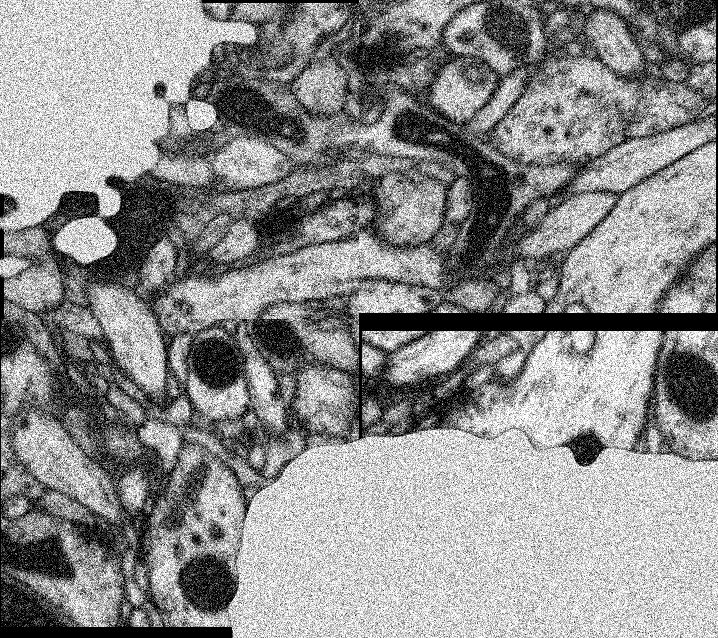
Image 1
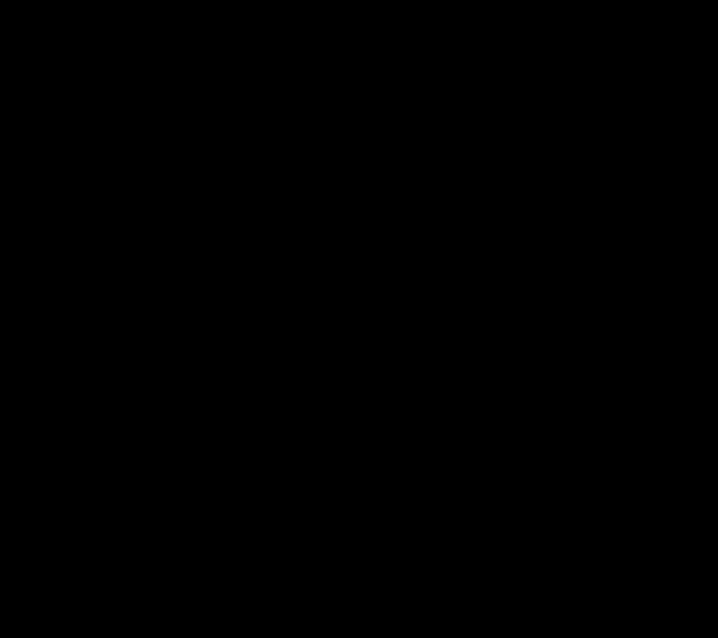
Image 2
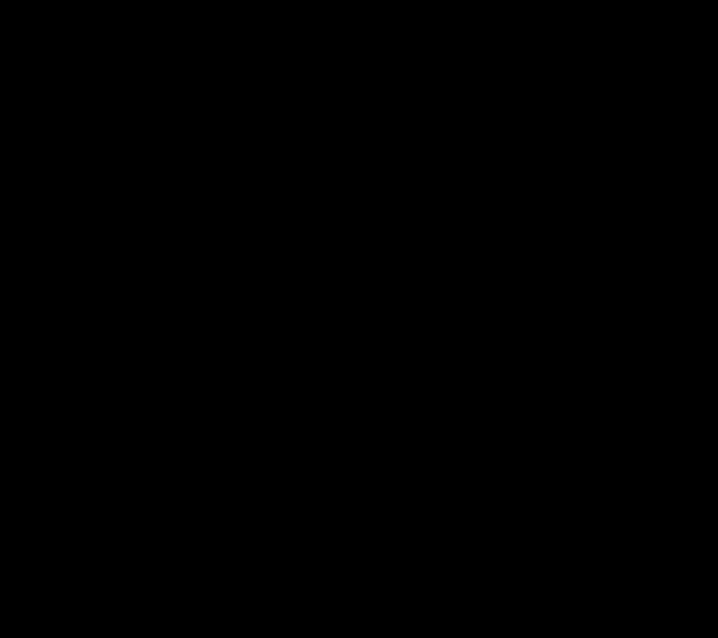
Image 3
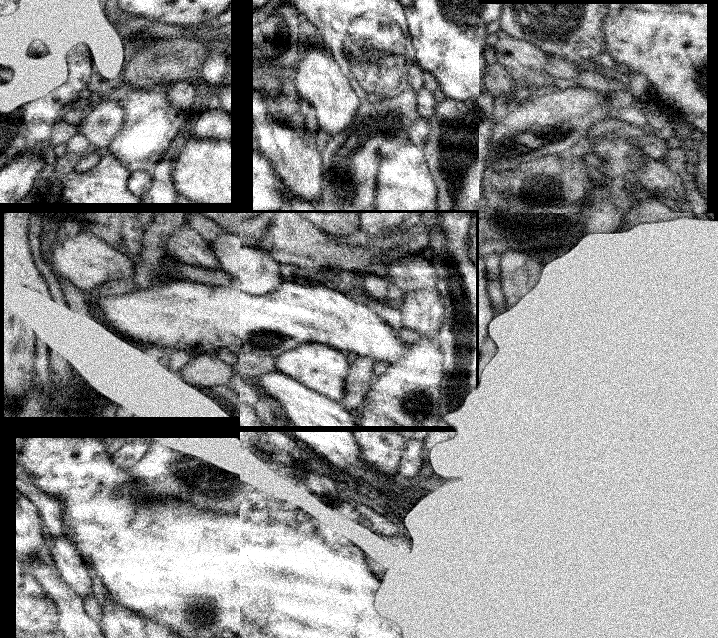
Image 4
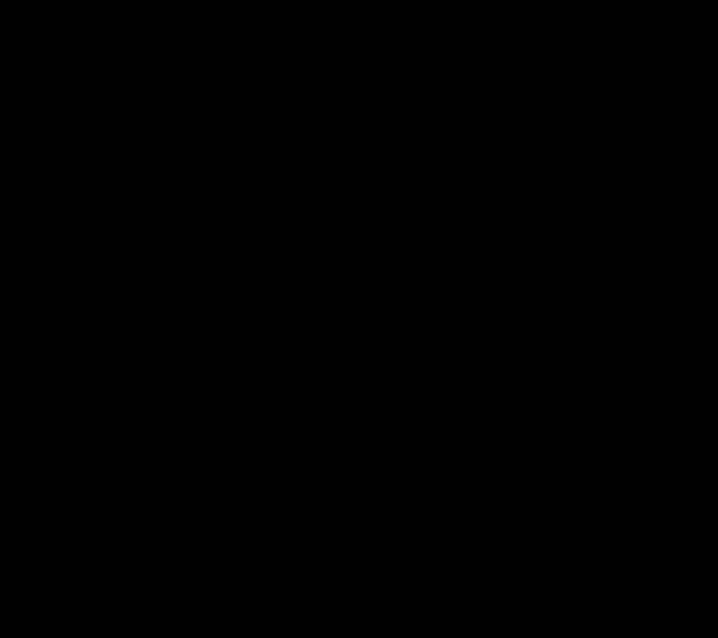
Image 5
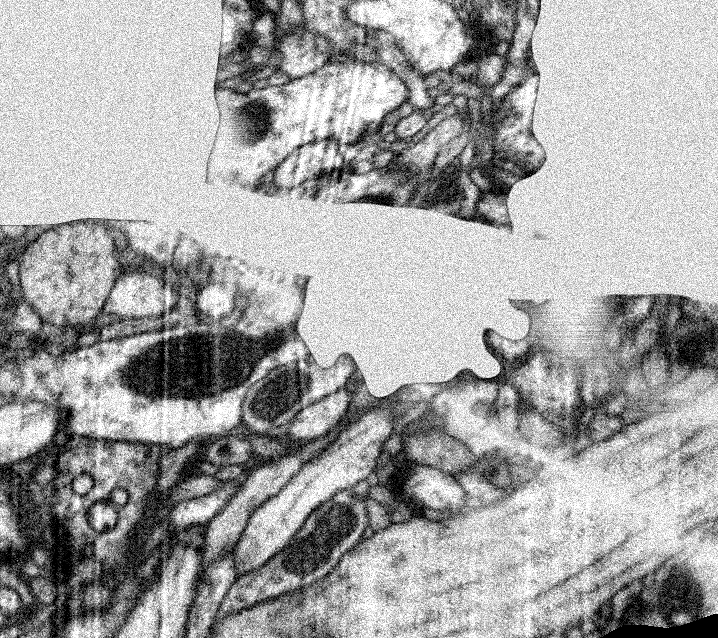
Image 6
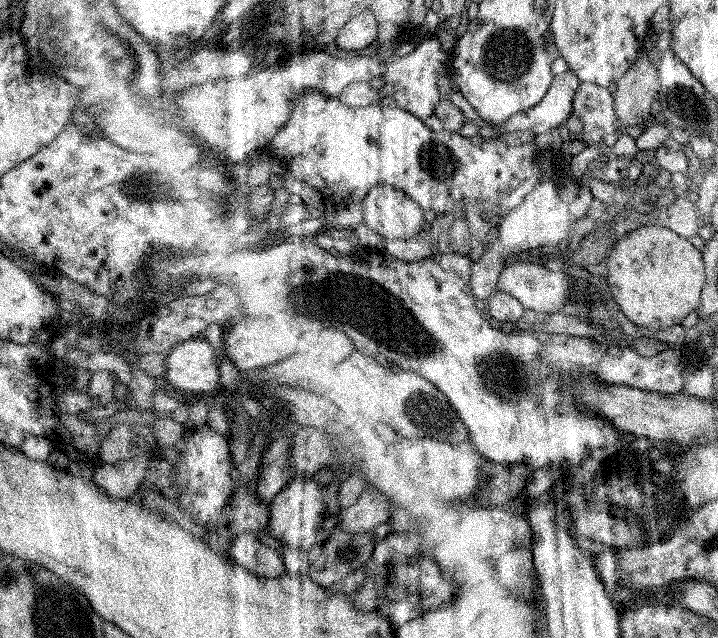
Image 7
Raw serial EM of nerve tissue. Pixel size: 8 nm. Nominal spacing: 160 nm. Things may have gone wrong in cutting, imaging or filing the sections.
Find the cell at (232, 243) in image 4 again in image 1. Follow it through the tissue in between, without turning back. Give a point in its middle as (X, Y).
(413, 207)

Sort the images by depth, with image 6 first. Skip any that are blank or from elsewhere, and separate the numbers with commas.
6, 7, 1, 4

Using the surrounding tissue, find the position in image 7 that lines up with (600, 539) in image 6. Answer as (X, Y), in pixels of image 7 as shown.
(134, 578)

